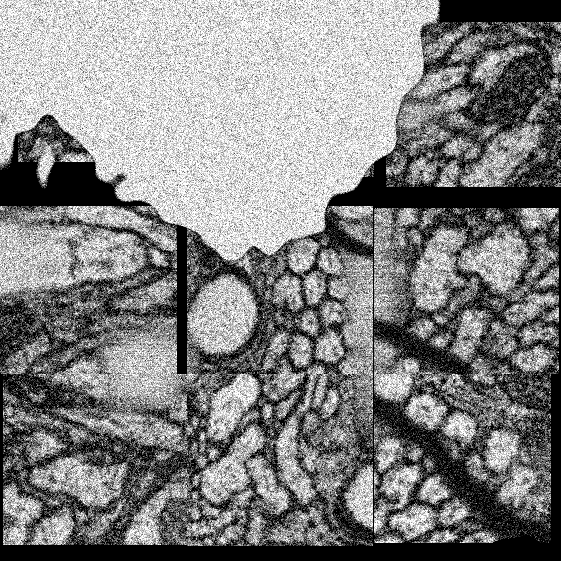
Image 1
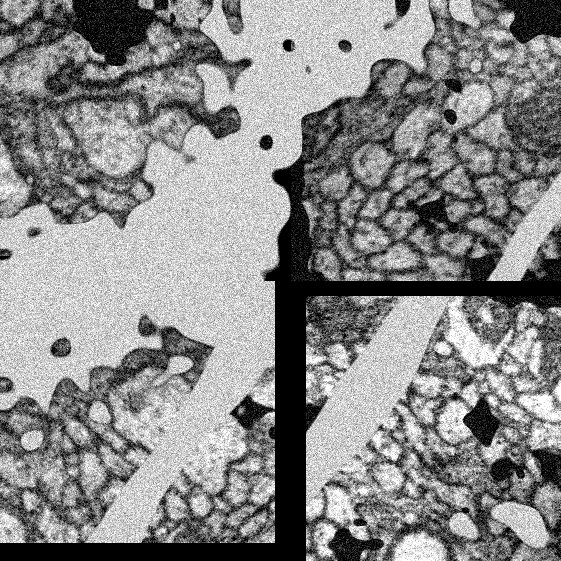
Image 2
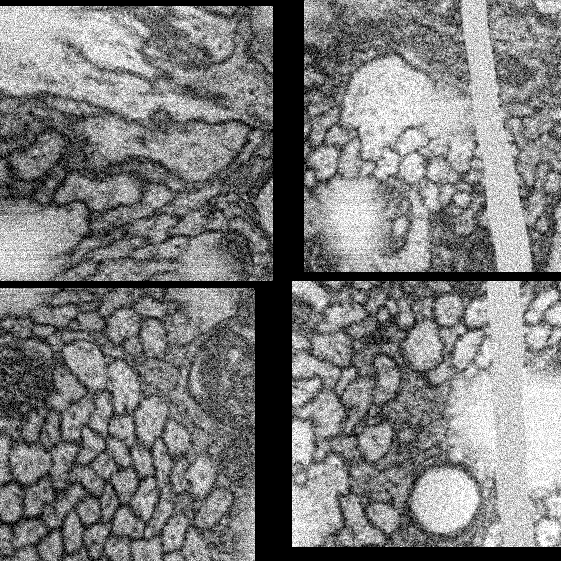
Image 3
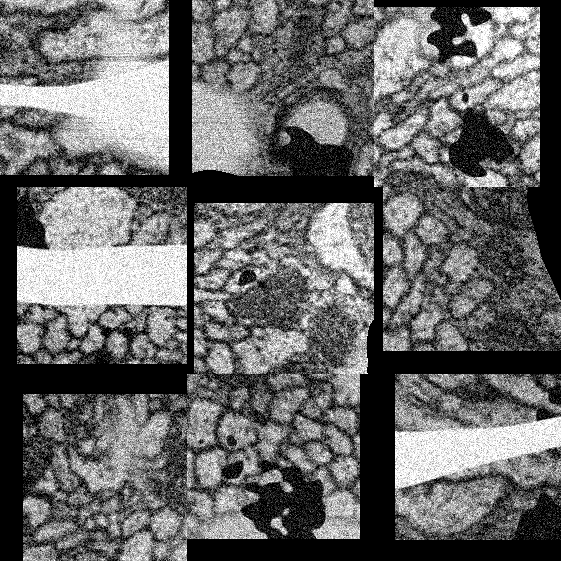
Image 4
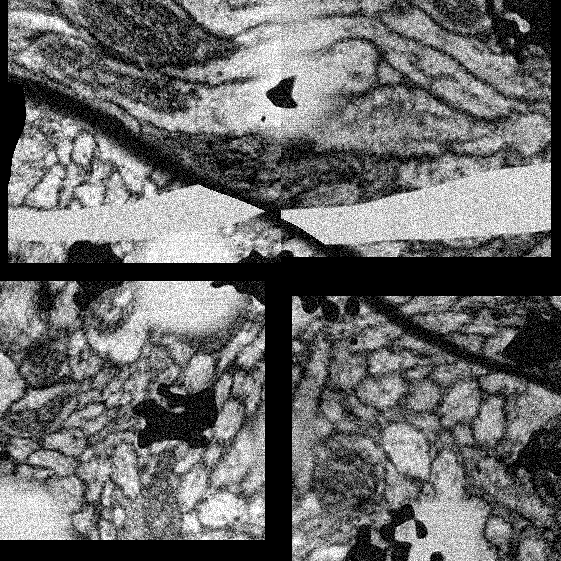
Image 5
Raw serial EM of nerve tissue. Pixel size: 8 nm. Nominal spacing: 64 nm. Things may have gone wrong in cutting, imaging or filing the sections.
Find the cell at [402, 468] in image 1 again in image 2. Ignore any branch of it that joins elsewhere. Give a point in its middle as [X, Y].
[447, 270]

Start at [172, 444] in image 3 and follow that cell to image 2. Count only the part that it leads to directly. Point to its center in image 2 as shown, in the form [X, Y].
[334, 185]

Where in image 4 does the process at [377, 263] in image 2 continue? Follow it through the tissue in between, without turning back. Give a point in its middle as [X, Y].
[342, 504]

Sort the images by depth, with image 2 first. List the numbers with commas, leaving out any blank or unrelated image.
2, 3, 4, 5, 1

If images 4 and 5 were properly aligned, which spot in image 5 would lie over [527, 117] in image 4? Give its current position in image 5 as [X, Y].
[442, 364]

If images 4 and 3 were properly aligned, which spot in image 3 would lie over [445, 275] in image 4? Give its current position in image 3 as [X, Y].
[191, 480]

